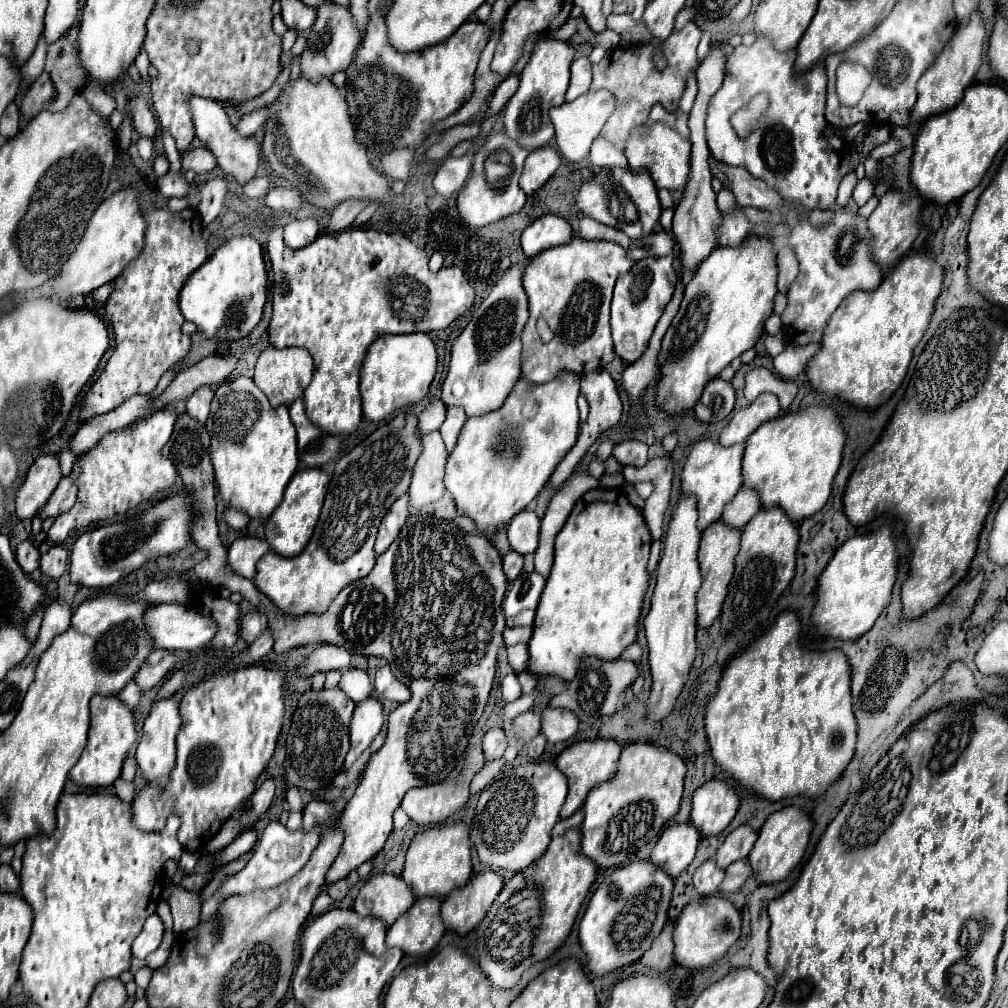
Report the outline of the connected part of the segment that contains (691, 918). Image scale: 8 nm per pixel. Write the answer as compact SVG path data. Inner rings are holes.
M707 895L691 901L675 923L675 961L689 969L701 969L721 959L741 935L741 913L735 905L719 895Z

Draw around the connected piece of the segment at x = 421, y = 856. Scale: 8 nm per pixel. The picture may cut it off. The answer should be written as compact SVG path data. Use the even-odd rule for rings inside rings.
M455 821L449 825L439 825L417 833L407 849L405 869L401 877L411 885L417 897L445 897L455 887L463 887L471 877L471 841L469 827L463 821Z

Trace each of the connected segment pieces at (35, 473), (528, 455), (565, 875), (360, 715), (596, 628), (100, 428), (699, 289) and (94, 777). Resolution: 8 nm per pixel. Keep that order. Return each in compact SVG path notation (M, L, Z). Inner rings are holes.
M41 455L29 467L21 489L17 491L17 517L33 519L37 511L47 503L61 477L63 475L57 455Z
M561 371L543 385L533 385L521 379L497 411L485 413L475 419L467 419L467 423L461 429L457 447L447 459L445 487L453 495L457 509L463 515L471 517L481 531L497 531L513 515L523 511L523 507L527 507L543 489L559 461L571 451L579 435L577 397L579 375L571 371Z
M569 829L553 837L547 851L513 879L505 881L485 919L477 927L477 961L499 989L511 989L521 973L559 949L597 875L597 865L581 853L581 831Z
M367 699L357 705L351 719L351 749L345 757L343 771L349 771L351 765L359 759L359 755L371 745L375 735L383 725L383 707L377 699Z
M599 487L579 499L565 527L555 539L555 561L543 595L539 599L533 637L529 641L529 671L533 675L559 675L573 679L575 663L583 655L599 659L619 659L621 653L635 641L637 623L643 609L643 597L649 587L647 559L651 535L641 511L631 505L621 489Z
M135 395L131 399L127 399L123 405L119 405L117 409L105 413L105 415L97 415L93 419L87 419L77 435L71 441L71 451L75 455L87 453L91 447L95 447L107 433L119 431L121 427L129 425L131 421L135 421L141 413L145 413L145 409L149 409L151 399L147 395Z
M749 235L739 247L717 247L711 255L699 265L693 279L687 283L679 313L675 315L671 327L663 337L659 351L659 363L663 379L657 385L657 399L663 411L689 411L699 399L703 387L715 379L733 359L743 351L751 349L757 339L763 335L763 325L773 313L773 299L777 295L777 253L769 239Z
M95 695L91 699L91 725L89 725L89 739L87 745L71 769L71 779L83 787L109 787L121 775L123 761L135 743L135 721L133 711L121 703L117 697Z

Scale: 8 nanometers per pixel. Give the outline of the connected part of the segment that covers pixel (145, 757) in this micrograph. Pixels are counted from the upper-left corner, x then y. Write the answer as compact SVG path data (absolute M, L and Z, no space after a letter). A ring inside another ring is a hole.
M177 695L165 697L151 707L145 719L145 725L143 725L143 737L135 751L137 765L147 781L167 781L167 775L171 767L175 765L175 737L179 733L179 727L181 727L181 715L179 715L179 697Z

